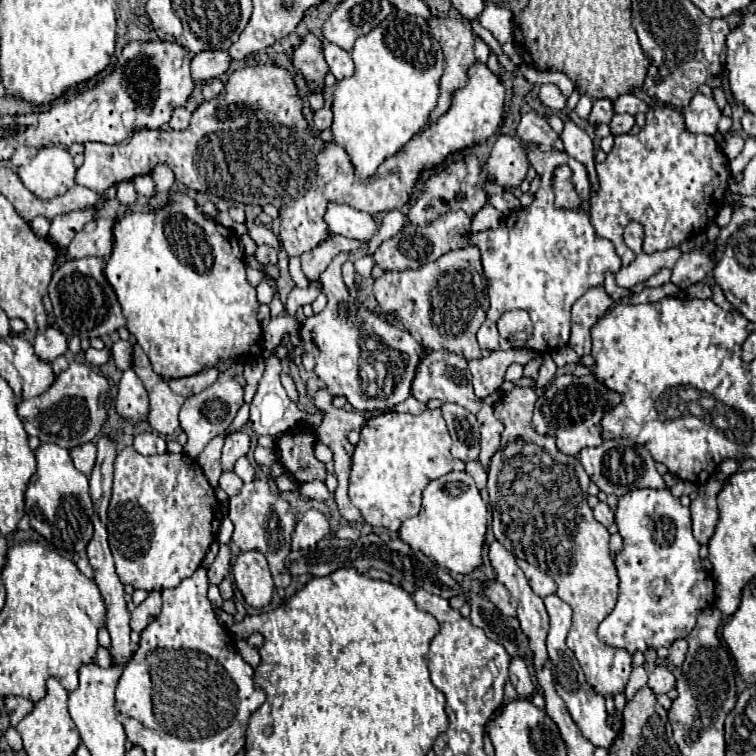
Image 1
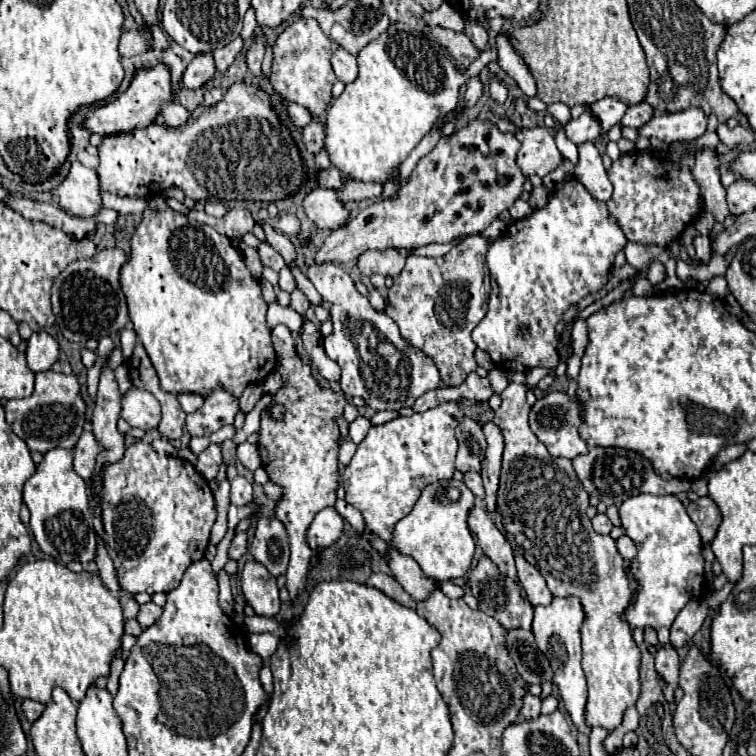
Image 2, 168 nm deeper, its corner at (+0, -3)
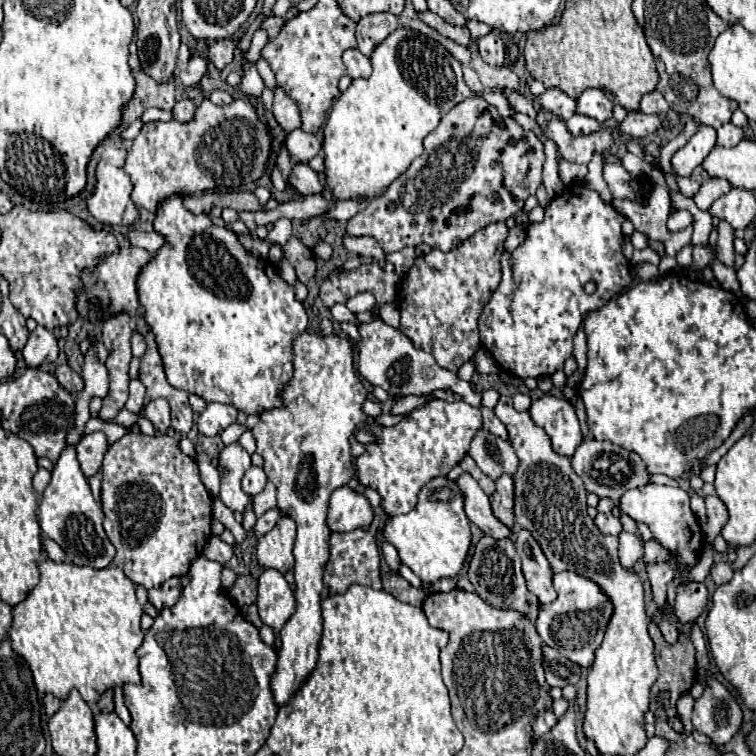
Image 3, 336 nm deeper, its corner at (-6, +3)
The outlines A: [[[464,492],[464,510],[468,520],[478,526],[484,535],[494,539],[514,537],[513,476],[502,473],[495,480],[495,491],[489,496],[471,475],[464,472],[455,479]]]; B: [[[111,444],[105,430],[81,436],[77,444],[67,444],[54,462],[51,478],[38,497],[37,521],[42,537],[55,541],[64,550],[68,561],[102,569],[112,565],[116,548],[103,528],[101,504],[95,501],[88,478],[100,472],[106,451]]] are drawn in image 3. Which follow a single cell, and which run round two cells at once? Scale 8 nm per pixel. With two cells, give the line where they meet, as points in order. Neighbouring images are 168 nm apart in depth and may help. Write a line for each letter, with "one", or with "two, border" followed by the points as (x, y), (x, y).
A: two, border (490, 496), (491, 511), (501, 522), (512, 529)
B: two, border (76, 444), (77, 463), (79, 469), (87, 478)

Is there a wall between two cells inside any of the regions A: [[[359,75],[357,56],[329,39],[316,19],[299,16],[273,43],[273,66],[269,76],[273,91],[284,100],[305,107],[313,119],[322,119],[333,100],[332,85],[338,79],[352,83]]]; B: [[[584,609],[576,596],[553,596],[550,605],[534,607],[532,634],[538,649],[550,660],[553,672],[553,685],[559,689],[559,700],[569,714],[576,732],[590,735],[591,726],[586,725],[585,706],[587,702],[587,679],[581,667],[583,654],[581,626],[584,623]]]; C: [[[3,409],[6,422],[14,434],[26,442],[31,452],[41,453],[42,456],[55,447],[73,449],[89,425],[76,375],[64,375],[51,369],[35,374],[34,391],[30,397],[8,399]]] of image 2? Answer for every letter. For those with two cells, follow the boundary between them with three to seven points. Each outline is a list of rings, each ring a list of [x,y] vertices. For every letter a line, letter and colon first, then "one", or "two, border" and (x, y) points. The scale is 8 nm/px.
A: two, border (340, 48), (330, 57), (330, 64), (337, 78)
B: one
C: one

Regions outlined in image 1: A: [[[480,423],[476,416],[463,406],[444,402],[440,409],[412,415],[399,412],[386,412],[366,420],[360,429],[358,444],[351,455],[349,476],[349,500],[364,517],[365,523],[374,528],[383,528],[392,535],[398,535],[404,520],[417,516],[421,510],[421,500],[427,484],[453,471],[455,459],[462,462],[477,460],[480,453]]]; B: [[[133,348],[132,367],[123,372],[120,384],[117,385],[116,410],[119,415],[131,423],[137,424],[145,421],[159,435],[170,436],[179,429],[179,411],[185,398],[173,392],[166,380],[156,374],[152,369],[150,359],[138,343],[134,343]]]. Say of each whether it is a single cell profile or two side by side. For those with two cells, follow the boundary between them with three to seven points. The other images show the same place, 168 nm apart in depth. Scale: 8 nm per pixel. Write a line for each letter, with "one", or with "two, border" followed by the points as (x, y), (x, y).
A: two, border (440, 409), (451, 439), (450, 452), (454, 459)
B: two, border (132, 367), (131, 369), (143, 385), (148, 397), (145, 421)

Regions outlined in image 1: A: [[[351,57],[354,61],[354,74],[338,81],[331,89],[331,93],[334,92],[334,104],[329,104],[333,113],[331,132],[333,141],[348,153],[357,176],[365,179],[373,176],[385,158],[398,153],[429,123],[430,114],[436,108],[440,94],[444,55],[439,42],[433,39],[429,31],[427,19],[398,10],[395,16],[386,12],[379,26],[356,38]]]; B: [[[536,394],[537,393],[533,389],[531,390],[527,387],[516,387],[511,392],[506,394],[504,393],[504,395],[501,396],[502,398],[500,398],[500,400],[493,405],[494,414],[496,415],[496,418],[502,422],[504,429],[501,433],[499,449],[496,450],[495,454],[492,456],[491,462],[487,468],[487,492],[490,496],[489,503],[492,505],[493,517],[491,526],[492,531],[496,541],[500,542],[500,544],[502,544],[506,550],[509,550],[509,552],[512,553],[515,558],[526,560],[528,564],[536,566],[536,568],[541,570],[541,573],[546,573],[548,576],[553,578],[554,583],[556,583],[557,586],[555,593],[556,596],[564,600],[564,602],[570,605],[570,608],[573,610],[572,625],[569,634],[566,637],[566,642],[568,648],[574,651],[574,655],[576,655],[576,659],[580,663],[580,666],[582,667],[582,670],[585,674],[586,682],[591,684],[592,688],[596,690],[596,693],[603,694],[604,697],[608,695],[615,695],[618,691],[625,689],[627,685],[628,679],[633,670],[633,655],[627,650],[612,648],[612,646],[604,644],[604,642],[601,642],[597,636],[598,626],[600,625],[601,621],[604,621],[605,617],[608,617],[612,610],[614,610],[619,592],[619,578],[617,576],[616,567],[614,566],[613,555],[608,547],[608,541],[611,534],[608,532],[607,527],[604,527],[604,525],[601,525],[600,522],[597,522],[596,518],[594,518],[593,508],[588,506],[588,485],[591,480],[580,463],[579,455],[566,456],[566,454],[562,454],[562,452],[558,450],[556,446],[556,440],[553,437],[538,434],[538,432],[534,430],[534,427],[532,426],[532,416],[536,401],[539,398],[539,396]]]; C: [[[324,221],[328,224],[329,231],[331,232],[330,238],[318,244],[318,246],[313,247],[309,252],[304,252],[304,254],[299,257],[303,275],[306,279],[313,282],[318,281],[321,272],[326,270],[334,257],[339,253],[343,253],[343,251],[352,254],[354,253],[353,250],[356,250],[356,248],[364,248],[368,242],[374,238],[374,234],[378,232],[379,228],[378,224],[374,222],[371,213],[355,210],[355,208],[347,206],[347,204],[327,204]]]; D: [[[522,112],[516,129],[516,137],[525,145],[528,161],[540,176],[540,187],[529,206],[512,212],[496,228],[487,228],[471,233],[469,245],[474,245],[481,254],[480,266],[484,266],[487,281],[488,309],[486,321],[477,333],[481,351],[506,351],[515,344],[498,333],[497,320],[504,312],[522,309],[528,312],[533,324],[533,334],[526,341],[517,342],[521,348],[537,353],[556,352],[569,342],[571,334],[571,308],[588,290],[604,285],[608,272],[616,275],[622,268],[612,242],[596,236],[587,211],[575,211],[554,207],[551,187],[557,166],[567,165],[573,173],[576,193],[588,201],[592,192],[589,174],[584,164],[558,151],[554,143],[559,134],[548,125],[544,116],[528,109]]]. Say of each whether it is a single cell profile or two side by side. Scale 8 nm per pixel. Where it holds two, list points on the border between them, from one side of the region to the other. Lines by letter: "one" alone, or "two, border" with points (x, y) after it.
A: one
B: one
C: two, border (331, 235), (335, 233), (357, 239), (364, 246)
D: one

